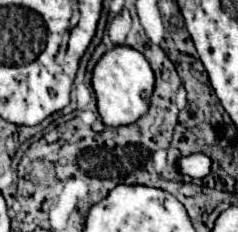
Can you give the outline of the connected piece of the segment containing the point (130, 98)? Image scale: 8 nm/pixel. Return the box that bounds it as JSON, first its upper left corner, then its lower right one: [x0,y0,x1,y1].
[91,46,155,126]

